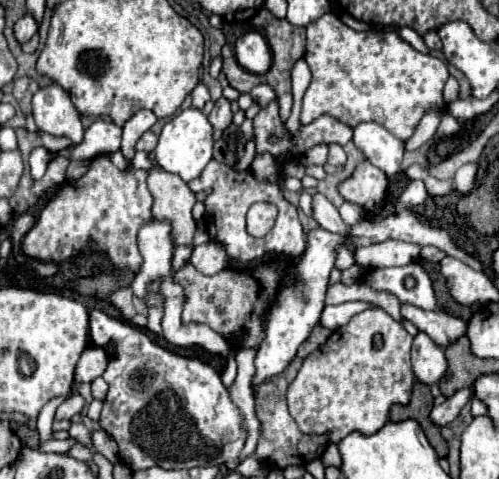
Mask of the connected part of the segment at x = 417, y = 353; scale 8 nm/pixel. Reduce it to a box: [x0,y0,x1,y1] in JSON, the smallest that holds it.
[412,332,446,384]

